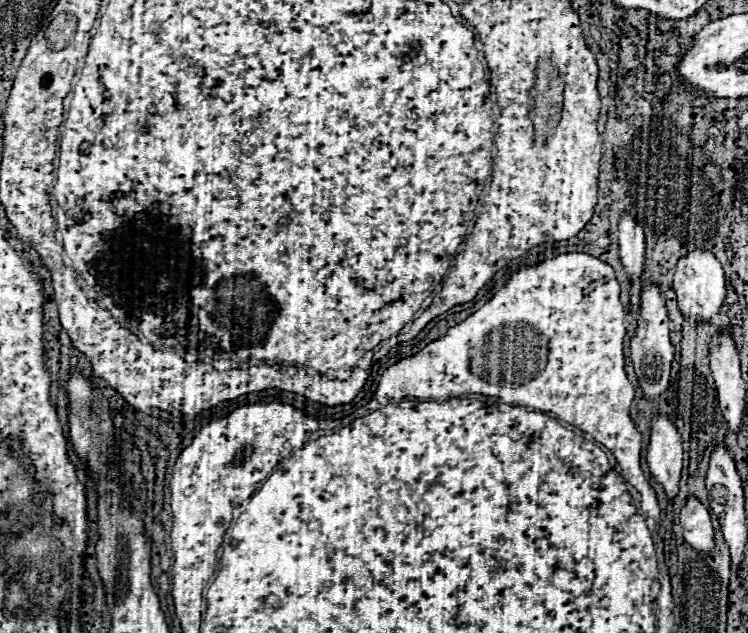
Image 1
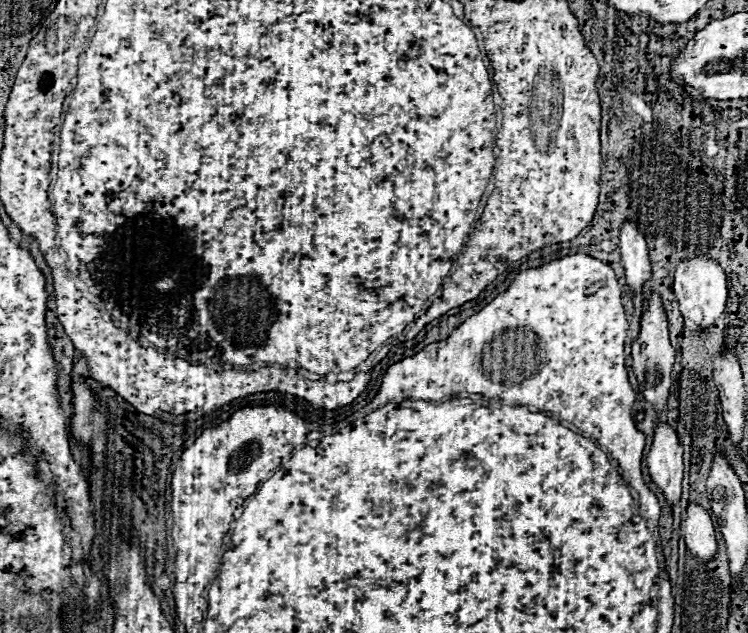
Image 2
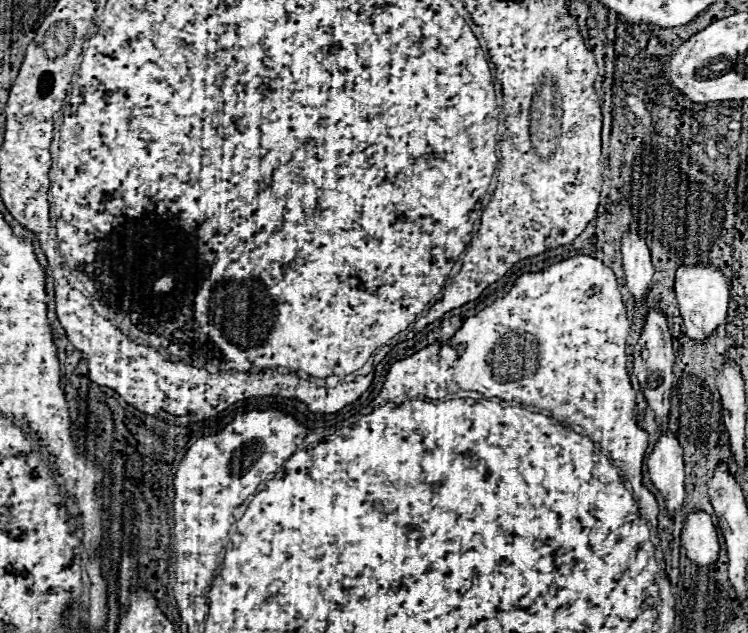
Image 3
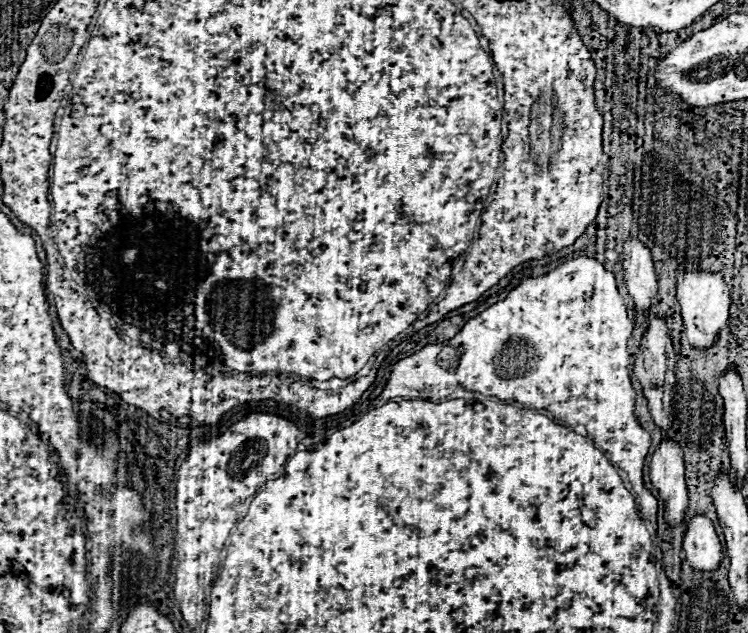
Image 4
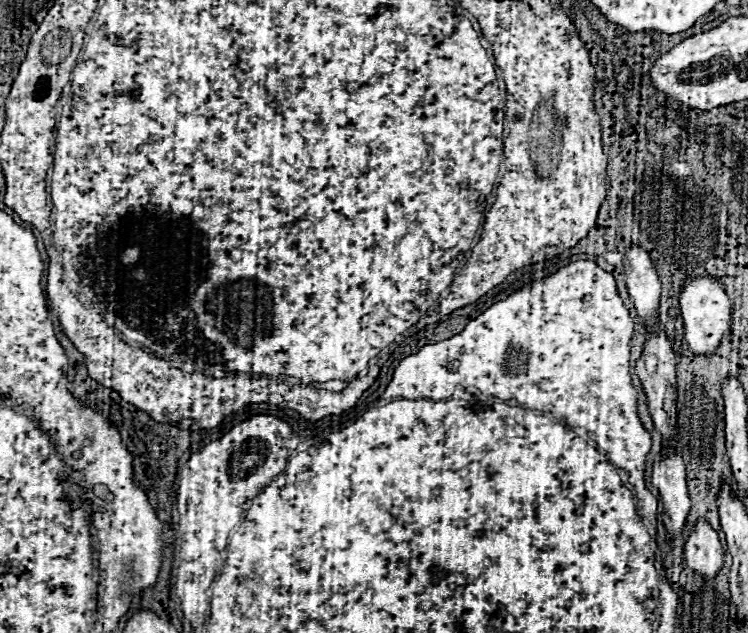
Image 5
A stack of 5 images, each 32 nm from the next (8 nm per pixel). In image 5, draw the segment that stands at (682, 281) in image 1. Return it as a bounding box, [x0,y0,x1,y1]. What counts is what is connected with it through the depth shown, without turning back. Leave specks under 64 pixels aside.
[680,278,730,356]

